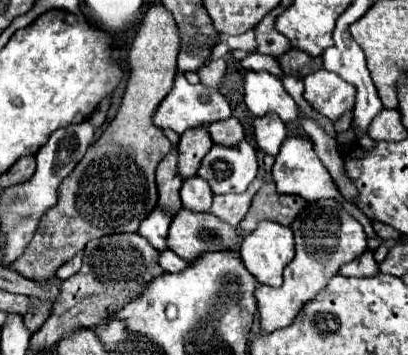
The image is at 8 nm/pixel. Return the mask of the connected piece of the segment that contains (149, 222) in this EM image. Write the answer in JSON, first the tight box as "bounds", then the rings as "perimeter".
{"bounds":[137,208,171,252],"perimeter":[[[155,208],[151,212],[151,216],[147,216],[147,220],[143,220],[137,234],[143,236],[153,248],[163,252],[163,250],[167,250],[169,224],[171,224],[171,216],[163,216],[163,212],[159,212],[159,208]]]}

